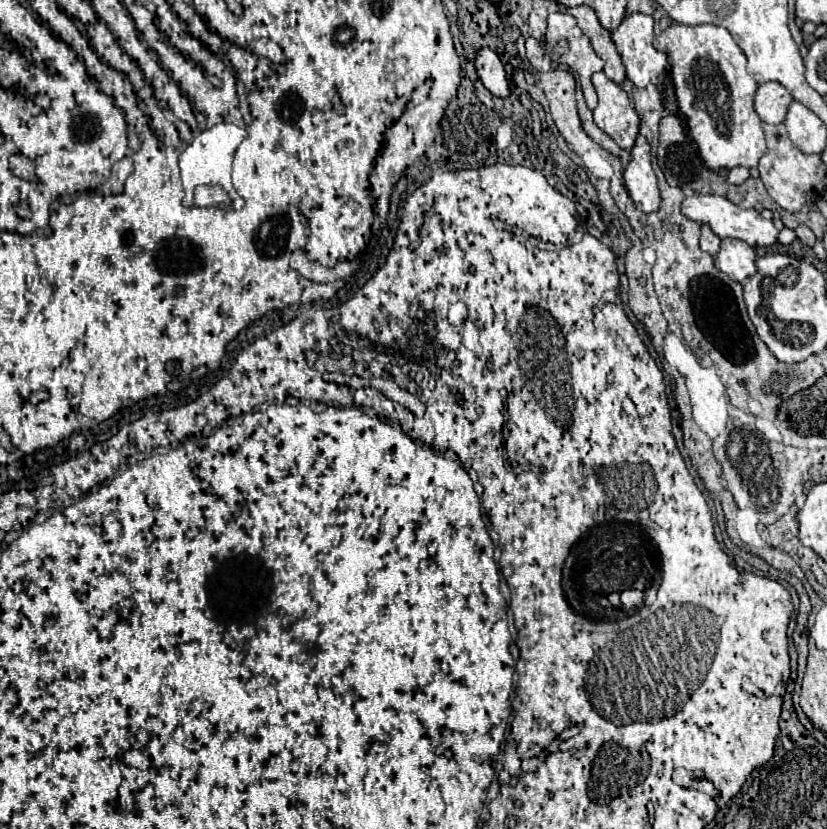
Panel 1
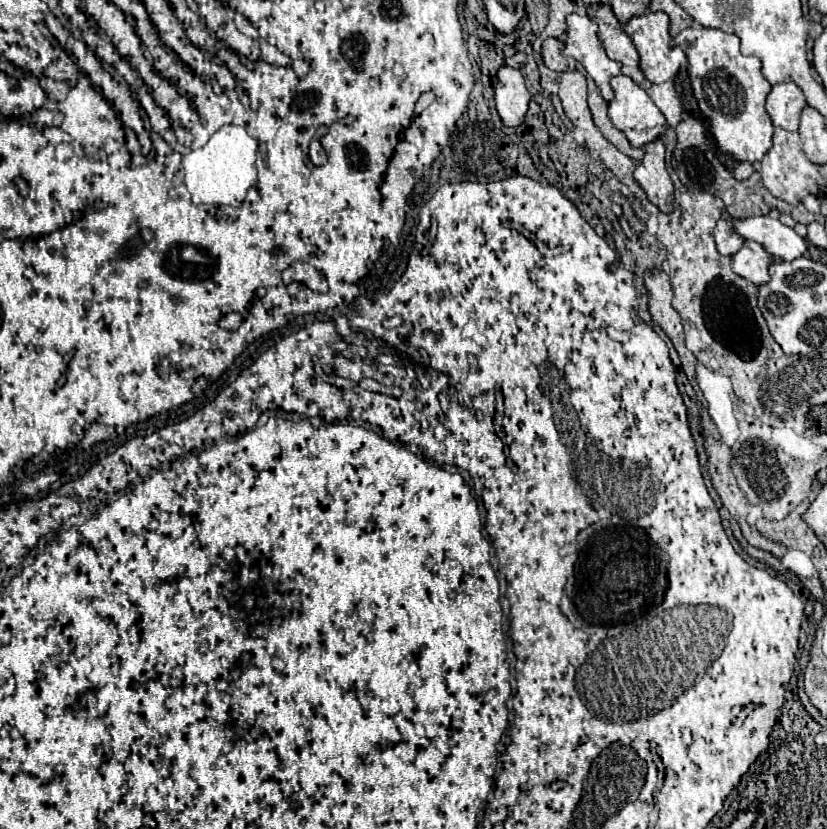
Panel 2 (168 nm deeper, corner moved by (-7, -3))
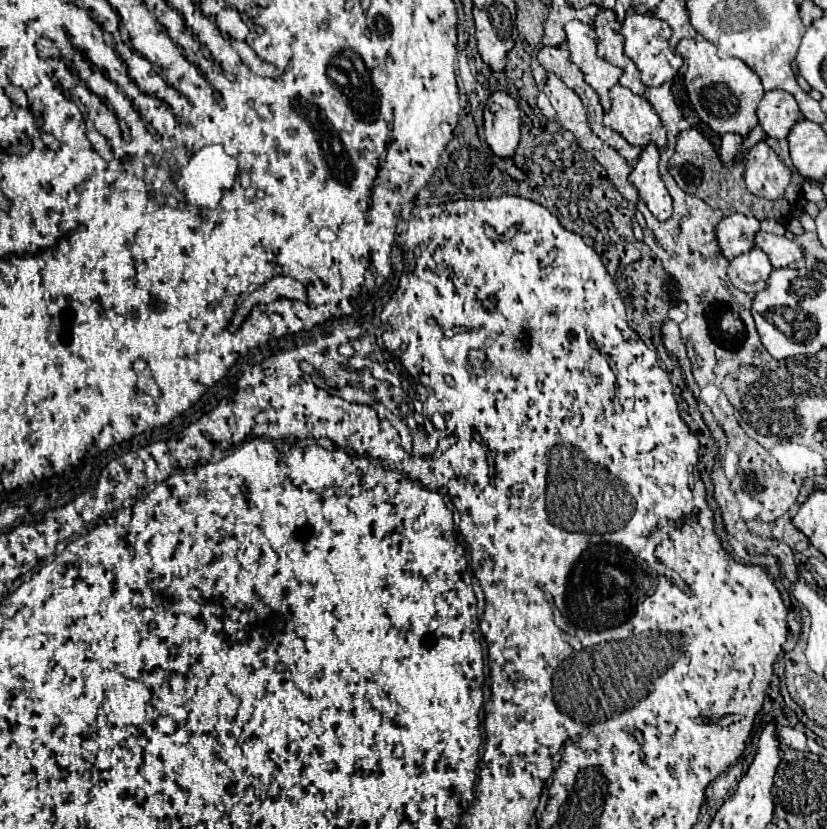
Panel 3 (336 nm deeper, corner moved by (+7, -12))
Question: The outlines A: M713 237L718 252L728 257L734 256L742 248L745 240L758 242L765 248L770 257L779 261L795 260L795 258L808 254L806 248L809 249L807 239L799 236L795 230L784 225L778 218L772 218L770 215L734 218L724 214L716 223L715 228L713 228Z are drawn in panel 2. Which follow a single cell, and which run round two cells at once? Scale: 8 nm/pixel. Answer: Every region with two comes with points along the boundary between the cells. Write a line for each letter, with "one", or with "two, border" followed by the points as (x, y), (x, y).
A: two, border (724, 216), (731, 224), (732, 229), (745, 239)

